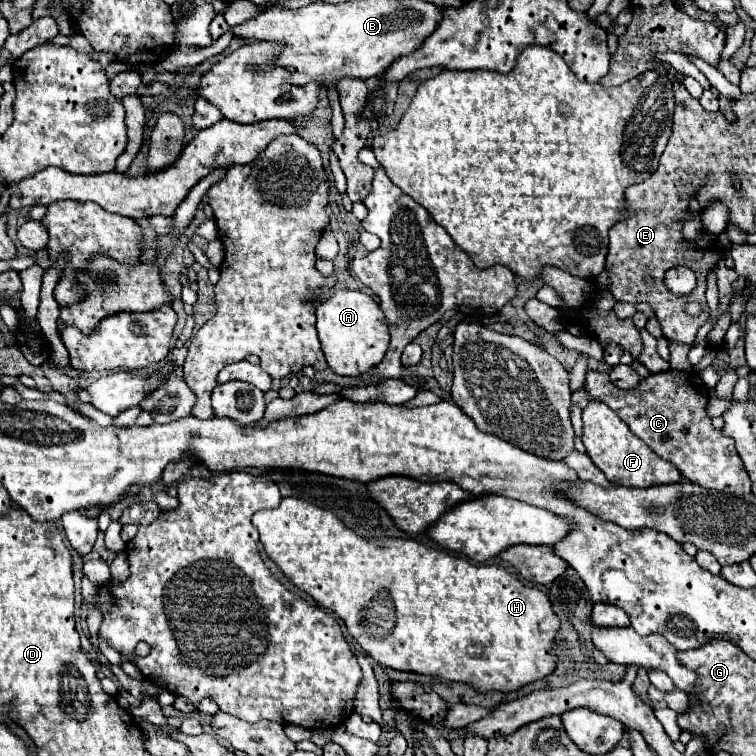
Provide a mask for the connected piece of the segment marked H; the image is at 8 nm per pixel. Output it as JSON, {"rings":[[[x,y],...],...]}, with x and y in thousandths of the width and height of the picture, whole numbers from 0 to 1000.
{"rings":[[[374,659],[372,667],[361,675],[345,675],[337,677],[335,683],[335,696],[343,701],[345,706],[345,717],[351,730],[356,733],[356,738],[377,757],[377,762],[396,775],[398,780],[403,780],[425,804],[433,804],[438,810],[443,810],[456,825],[459,833],[464,839],[464,844],[470,844],[470,849],[478,854],[480,862],[485,862],[488,868],[493,868],[507,884],[522,884],[522,886],[538,886],[538,889],[552,889],[552,892],[573,892],[573,894],[583,894],[591,899],[604,899],[604,902],[618,902],[631,913],[660,913],[660,915],[676,915],[689,910],[692,905],[708,902],[721,897],[724,892],[729,892],[734,886],[734,868],[729,865],[729,849],[734,847],[737,831],[739,831],[739,817],[734,815],[734,810],[729,807],[729,796],[726,791],[705,775],[694,775],[687,765],[681,765],[676,757],[671,757],[671,751],[665,751],[663,746],[639,746],[639,749],[628,749],[626,743],[586,730],[586,728],[575,728],[562,722],[560,717],[544,714],[544,712],[480,712],[472,704],[467,704],[464,698],[459,698],[454,693],[454,688],[448,683],[443,683],[438,675],[422,672],[401,659]]]}

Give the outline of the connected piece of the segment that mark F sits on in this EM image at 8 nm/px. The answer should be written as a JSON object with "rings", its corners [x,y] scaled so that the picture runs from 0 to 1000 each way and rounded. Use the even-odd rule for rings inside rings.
{"rings":[[[782,529],[771,540],[771,577],[769,577],[776,603],[784,614],[803,630],[811,640],[824,640],[832,646],[858,646],[872,640],[893,640],[901,635],[898,622],[882,608],[872,606],[845,577],[840,577],[832,563],[795,529]]]}

